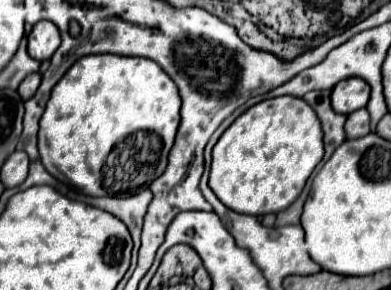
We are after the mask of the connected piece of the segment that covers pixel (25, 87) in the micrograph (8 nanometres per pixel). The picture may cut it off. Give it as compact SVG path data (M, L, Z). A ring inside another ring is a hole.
M37 72L37 74L29 74L29 76L19 84L17 92L19 92L19 96L21 96L23 100L27 100L27 98L31 98L31 96L37 92L39 84L41 84L41 74L39 74L39 72Z

